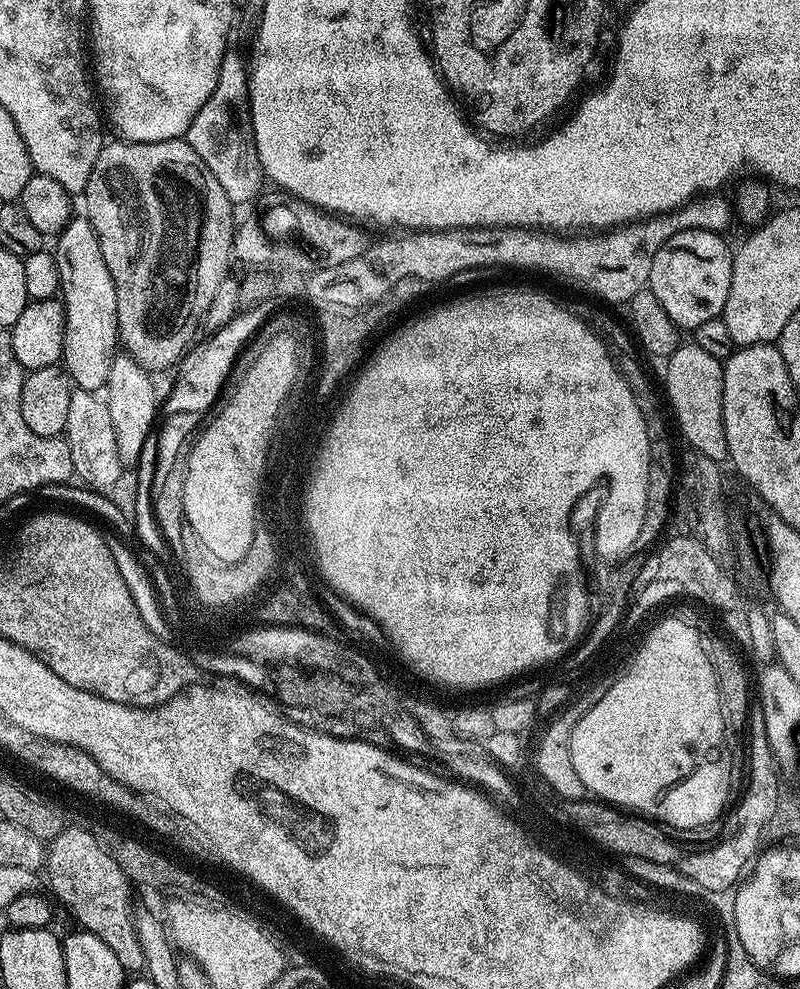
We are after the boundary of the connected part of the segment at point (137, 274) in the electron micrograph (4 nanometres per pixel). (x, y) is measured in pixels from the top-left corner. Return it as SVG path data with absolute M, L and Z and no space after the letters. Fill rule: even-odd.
M123 138L117 139L117 144L105 143L98 154L98 162L94 162L94 170L90 170L90 182L86 182L86 190L82 194L84 200L83 215L92 223L94 234L98 234L98 246L102 246L102 258L106 258L106 270L110 270L110 278L114 278L114 294L118 294L118 340L123 351L132 360L148 369L149 373L157 374L163 368L171 369L179 365L181 356L188 351L190 345L197 339L196 327L201 327L207 308L217 293L218 286L230 276L228 259L233 259L234 237L234 205L226 196L222 186L218 184L214 174L206 168L206 163L194 152L184 138L178 140L163 140L153 144L134 144Z

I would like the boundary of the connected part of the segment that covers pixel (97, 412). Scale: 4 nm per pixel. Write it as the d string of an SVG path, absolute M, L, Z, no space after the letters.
M73 387L70 396L70 413L66 418L64 439L70 446L73 473L87 487L90 483L108 484L124 466L117 456L113 422L106 402L97 394Z

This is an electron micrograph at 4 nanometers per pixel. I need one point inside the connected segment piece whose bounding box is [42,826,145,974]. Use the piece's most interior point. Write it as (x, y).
(81, 874)

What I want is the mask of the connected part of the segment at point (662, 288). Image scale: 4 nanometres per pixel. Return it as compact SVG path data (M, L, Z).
M686 230L674 234L654 254L654 266L650 266L648 287L654 298L662 302L662 310L682 330L695 330L702 322L723 317L726 294L730 294L733 249L728 249L725 237L719 232Z

